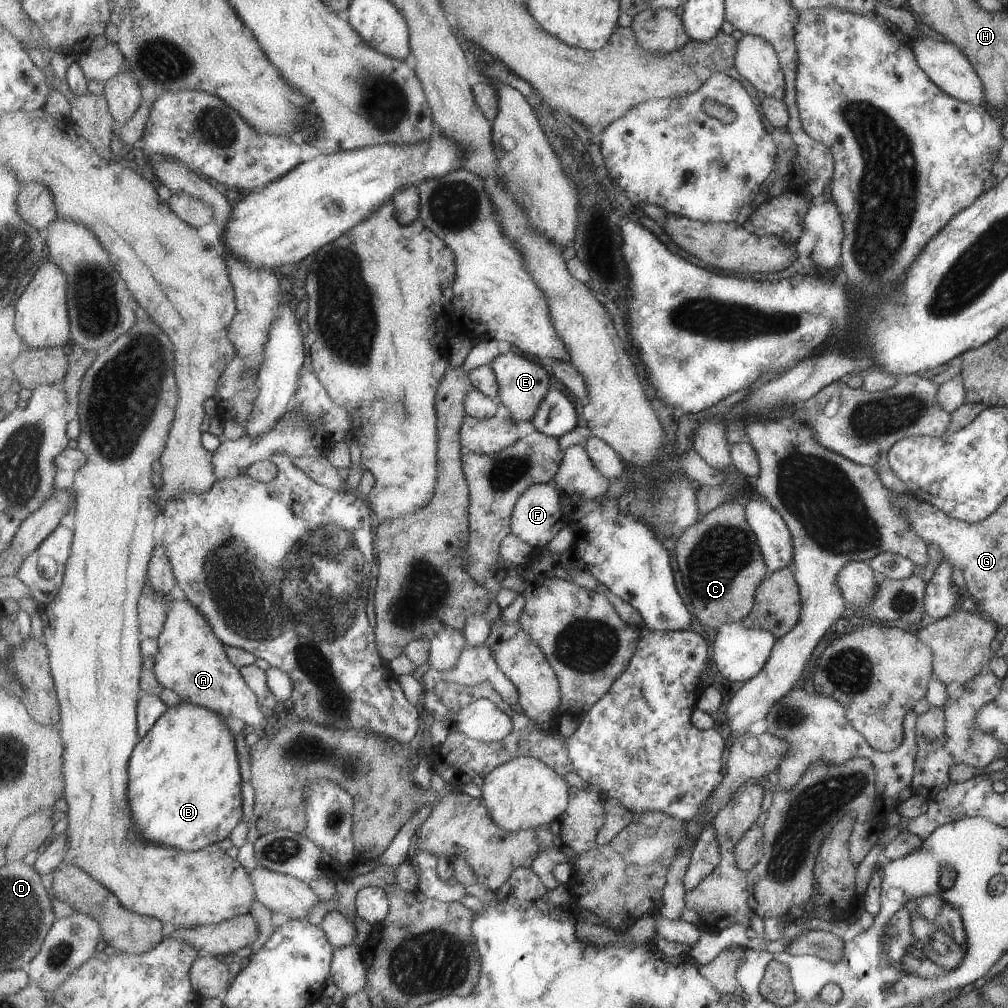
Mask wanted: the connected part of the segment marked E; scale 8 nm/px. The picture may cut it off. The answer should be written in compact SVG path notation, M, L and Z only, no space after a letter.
M511 351L500 354L492 362L492 366L500 386L498 400L508 409L508 418L517 423L533 420L541 403L550 391L551 376L549 376L549 373L551 370L542 366L538 360L529 360L521 354Z

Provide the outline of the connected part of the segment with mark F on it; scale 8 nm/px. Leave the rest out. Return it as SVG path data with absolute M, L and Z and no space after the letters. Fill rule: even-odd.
M535 483L522 494L514 508L512 532L535 550L544 550L563 530L566 517L562 509L561 490L551 483Z

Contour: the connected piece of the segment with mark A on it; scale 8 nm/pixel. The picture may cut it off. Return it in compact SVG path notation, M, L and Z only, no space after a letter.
M188 598L174 600L171 604L163 632L158 638L160 649L154 656L156 660L154 669L159 682L165 689L171 689L181 696L183 702L213 709L226 719L239 718L262 733L266 729L268 718L263 716L258 696L243 678L240 668L237 668L228 657L227 645L219 640L206 616L201 614L201 611Z

